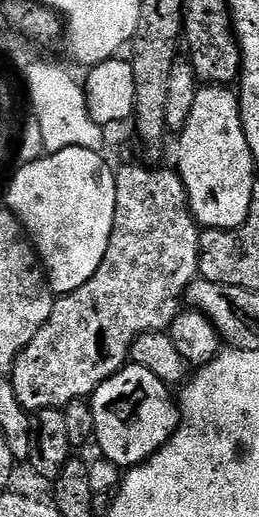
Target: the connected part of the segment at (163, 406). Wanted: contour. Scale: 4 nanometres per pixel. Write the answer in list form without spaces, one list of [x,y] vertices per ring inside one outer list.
[[[134,365],[122,367],[113,377],[100,383],[89,402],[95,426],[93,439],[96,444],[99,442],[99,447],[103,450],[100,451],[102,458],[108,459],[120,469],[130,469],[156,455],[171,440],[171,435],[179,428],[179,404],[167,391],[170,391],[168,384],[153,377],[149,369]]]

